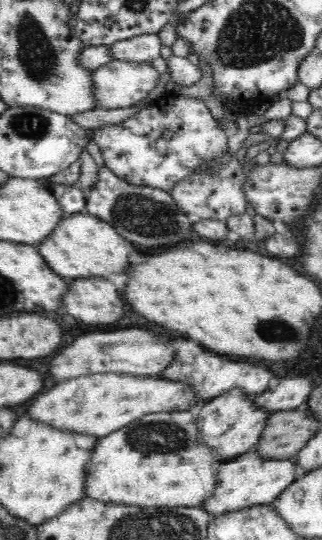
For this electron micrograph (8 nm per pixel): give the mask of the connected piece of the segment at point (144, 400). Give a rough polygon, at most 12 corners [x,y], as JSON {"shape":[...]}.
{"shape":[[100,373],[40,392],[26,417],[104,437],[158,411],[190,388]]}

